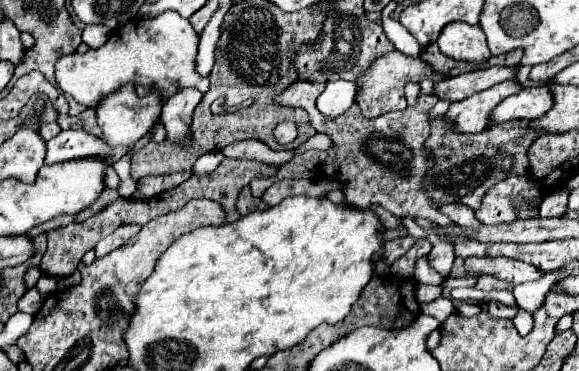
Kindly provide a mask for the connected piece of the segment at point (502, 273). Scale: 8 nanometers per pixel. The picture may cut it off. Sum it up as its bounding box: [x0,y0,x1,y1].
[466,258,542,284]

